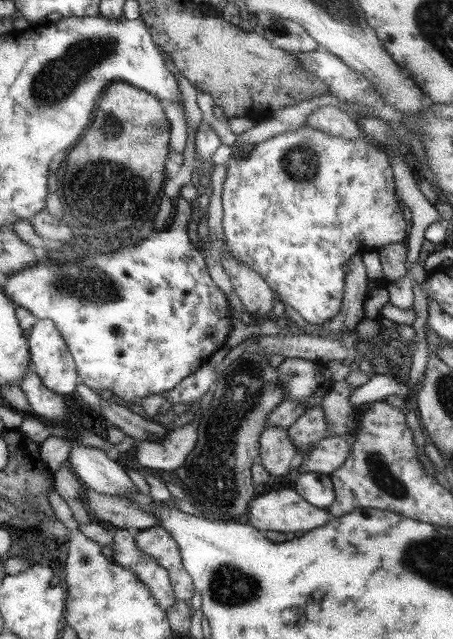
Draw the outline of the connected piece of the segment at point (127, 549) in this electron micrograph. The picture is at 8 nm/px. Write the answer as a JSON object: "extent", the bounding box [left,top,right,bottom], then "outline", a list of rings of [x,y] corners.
{"extent":[113,529,175,613],"outline":[[[116,529],[113,534],[113,563],[133,572],[151,591],[155,603],[164,613],[175,603],[173,588],[167,569],[162,568],[154,558],[136,548],[135,539],[126,529]]]}

